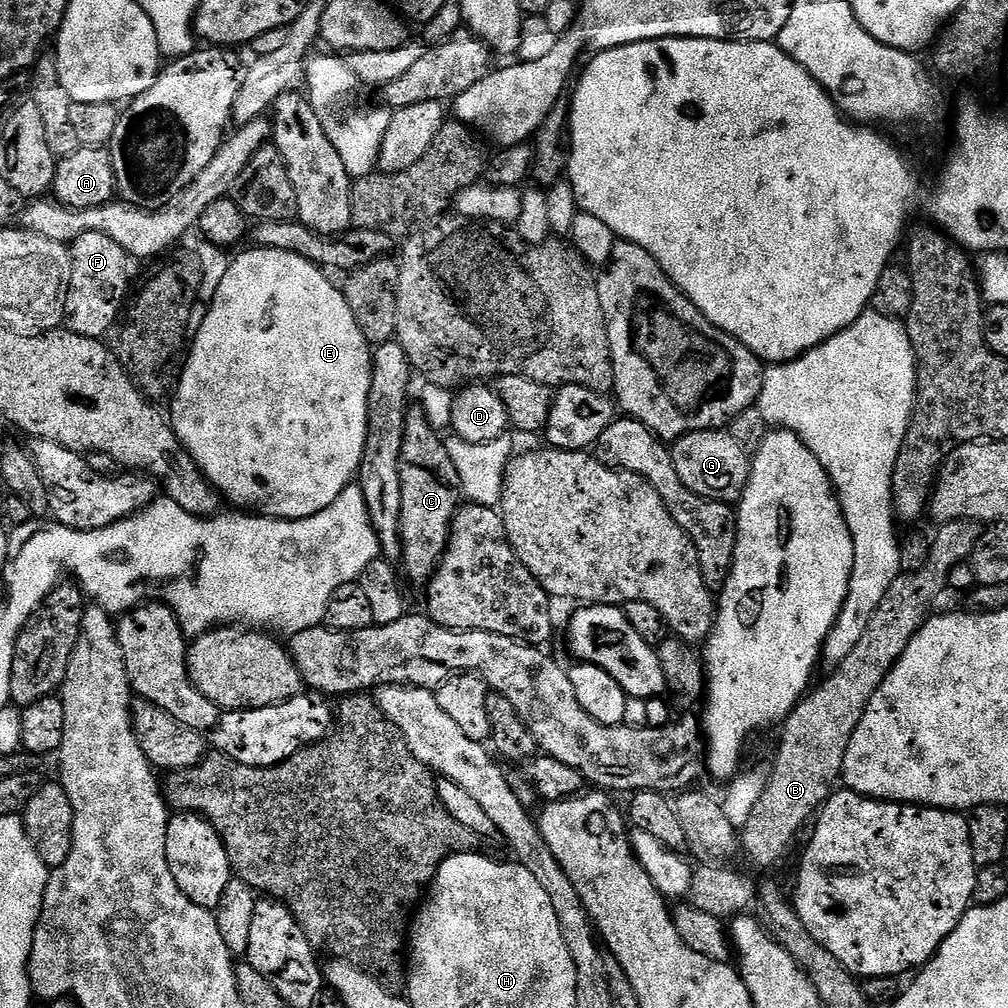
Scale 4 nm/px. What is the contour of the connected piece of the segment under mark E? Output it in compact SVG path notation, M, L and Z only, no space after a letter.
M249 247L249 252L244 252L228 269L224 272L224 277L220 280L220 285L216 288L216 293L212 296L212 305L208 308L208 313L204 316L204 321L200 324L200 329L195 329L194 335L190 340L190 347L186 352L186 359L182 364L182 371L178 376L178 383L174 388L172 400L172 412L170 411L170 423L172 429L176 431L176 437L184 443L184 448L192 457L198 467L204 471L204 476L216 487L217 492L225 501L228 500L232 504L237 504L237 509L247 510L252 514L262 516L273 516L275 520L301 520L302 518L310 518L314 514L318 514L322 510L326 510L326 506L330 506L330 502L334 502L334 498L338 498L338 494L342 494L342 490L346 485L353 483L354 477L360 471L360 463L362 462L362 454L366 446L366 430L368 429L368 395L370 394L370 378L372 377L372 348L368 343L368 339L362 334L362 330L358 330L358 322L354 322L354 314L350 310L350 306L346 302L343 291L339 287L336 288L327 280L325 269L311 264L306 258L298 258L298 254L286 254L282 250L270 250L269 248Z

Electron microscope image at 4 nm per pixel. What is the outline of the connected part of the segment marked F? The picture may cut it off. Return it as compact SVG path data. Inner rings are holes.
M87 232L73 240L70 251L72 269L64 311L67 331L95 340L107 337L107 332L115 326L116 319L118 324L125 311L129 299L128 287L132 284L134 258L122 250L114 238L106 238L106 234L97 232Z

